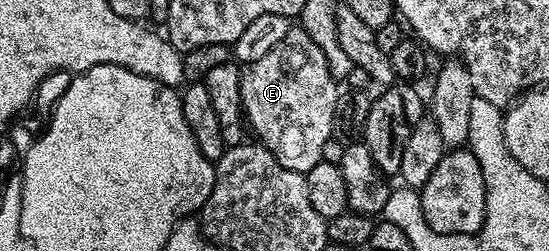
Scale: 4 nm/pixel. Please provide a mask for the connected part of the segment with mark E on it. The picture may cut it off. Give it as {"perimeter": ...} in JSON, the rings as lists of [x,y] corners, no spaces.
{"perimeter":[[[299,25],[294,26],[288,33],[284,41],[279,45],[275,45],[275,49],[271,49],[271,53],[259,57],[259,61],[251,61],[241,67],[241,104],[245,110],[245,118],[248,126],[258,135],[260,146],[266,147],[273,154],[275,161],[279,161],[279,165],[283,165],[283,169],[291,169],[298,171],[300,175],[305,176],[311,169],[315,169],[317,163],[322,162],[323,145],[329,138],[335,135],[335,124],[337,122],[337,104],[339,102],[338,80],[334,79],[333,74],[327,69],[327,57],[323,57],[323,49],[319,49],[319,45],[315,45],[315,41],[311,41],[309,34]]]}

